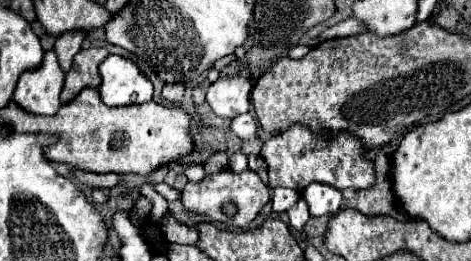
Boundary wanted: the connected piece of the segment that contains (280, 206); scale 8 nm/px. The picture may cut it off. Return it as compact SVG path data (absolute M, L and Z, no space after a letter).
M278 187L278 189L274 189L274 197L272 197L272 211L276 211L276 213L288 211L288 209L298 201L298 199L300 199L300 195L298 195L294 189Z

